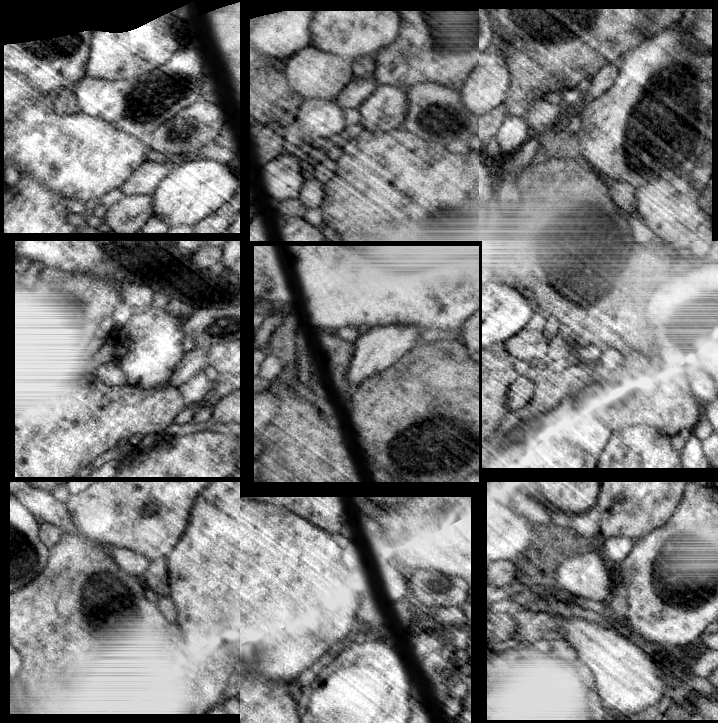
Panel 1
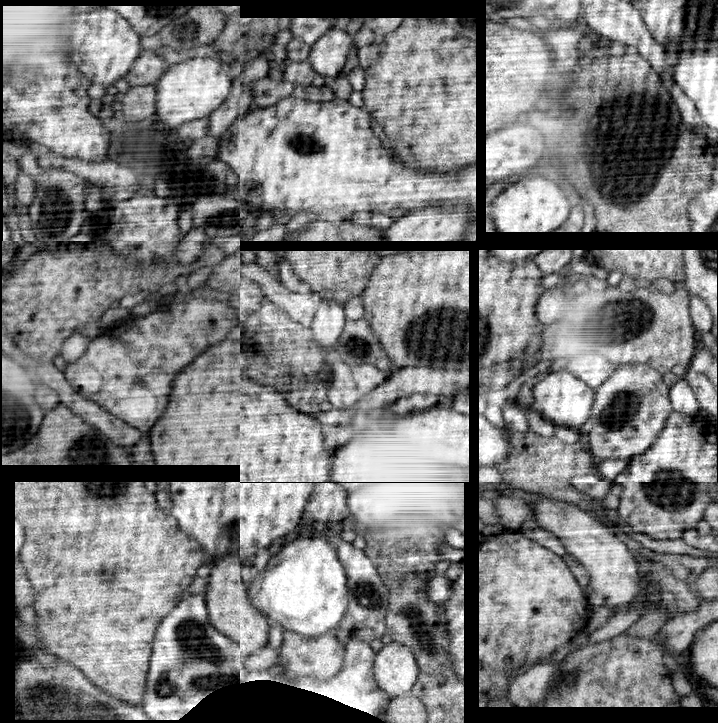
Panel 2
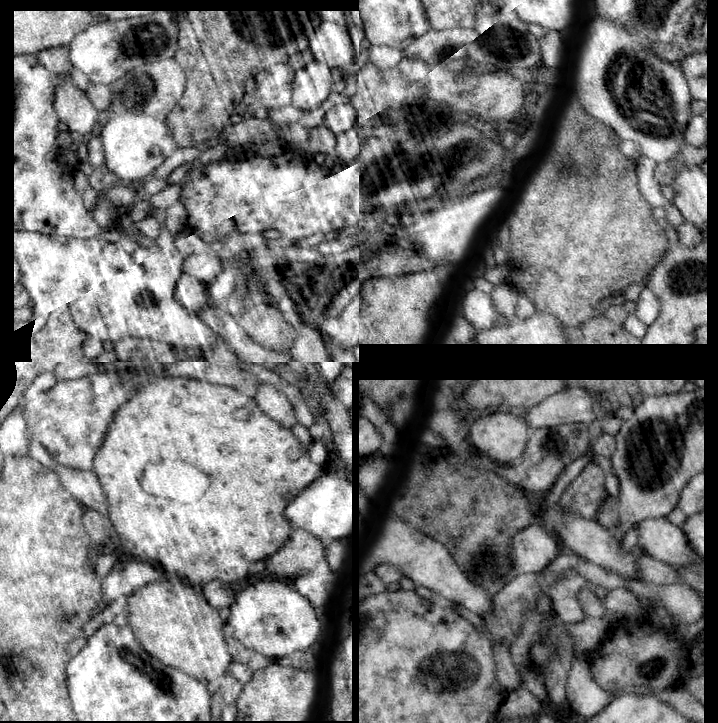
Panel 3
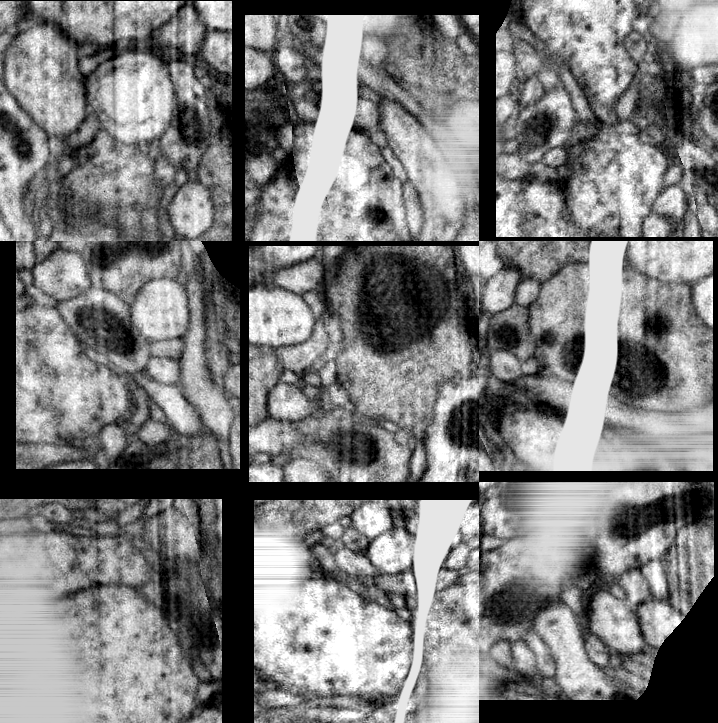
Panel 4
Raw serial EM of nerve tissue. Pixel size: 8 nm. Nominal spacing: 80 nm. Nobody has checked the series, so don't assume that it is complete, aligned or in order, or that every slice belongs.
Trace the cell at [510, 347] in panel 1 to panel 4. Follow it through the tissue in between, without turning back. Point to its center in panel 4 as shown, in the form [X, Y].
[296, 359]

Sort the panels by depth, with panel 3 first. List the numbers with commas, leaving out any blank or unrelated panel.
3, 4, 2, 1

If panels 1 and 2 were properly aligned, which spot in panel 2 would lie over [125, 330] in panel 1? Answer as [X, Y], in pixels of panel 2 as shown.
[120, 220]

